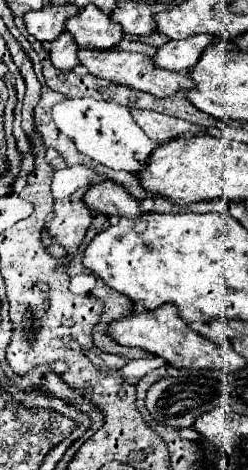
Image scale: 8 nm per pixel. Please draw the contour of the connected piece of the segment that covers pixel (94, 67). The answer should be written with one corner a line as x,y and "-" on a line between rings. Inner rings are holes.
79,49
77,55
79,55
81,65
85,65
91,75
95,75
99,79
105,79
105,81
111,81
111,83
117,83
117,85
125,85
125,87
131,87
131,89
137,89
137,91
151,93
155,97
169,97
175,91
193,87
193,81
189,79
189,75
181,75
181,73
167,71
167,69
157,69
149,57
139,55
139,53

